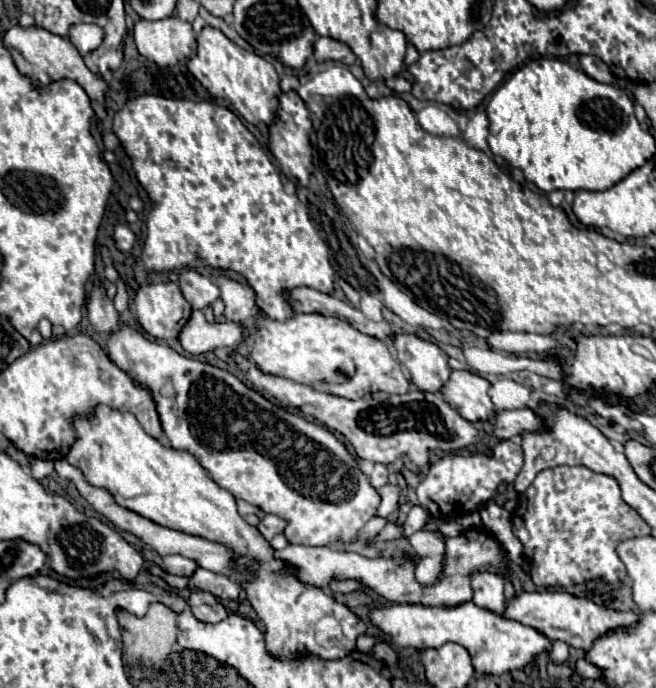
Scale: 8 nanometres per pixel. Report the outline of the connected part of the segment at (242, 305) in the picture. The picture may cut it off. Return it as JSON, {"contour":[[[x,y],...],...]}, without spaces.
{"contour":[[[216,275],[214,277],[218,289],[220,289],[220,297],[226,305],[226,319],[228,321],[246,321],[246,319],[252,319],[258,311],[256,307],[256,295],[254,295],[254,289],[246,283],[238,283],[230,277],[224,277],[224,275]]]}

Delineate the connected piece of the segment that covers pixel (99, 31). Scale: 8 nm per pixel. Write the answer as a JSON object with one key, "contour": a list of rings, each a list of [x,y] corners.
{"contour":[[[78,23],[78,25],[72,25],[68,29],[66,39],[78,51],[82,51],[82,55],[86,55],[88,51],[94,51],[100,47],[100,43],[104,39],[104,29],[100,25],[94,25],[94,23]]]}

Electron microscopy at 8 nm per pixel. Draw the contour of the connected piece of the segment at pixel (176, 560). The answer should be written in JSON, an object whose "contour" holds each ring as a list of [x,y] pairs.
{"contour":[[[166,555],[164,557],[164,571],[172,573],[172,575],[184,575],[190,577],[196,571],[196,563],[192,559],[186,559],[182,555]]]}

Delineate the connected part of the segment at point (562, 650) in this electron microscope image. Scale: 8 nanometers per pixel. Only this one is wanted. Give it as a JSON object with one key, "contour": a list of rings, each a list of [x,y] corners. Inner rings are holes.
{"contour":[[[554,643],[554,647],[552,647],[552,651],[550,651],[550,661],[552,663],[564,663],[568,659],[568,645],[566,643]]]}

